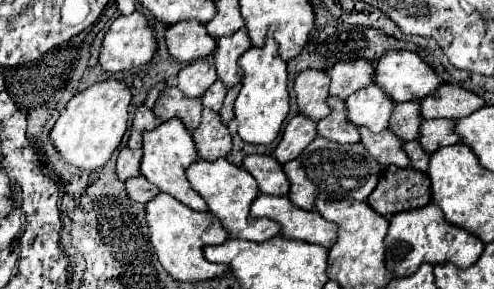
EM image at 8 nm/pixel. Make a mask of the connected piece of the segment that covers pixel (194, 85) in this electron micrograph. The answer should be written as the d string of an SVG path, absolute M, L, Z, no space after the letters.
M193 62L179 70L177 74L177 88L189 98L201 98L203 92L217 80L213 64L207 62Z

